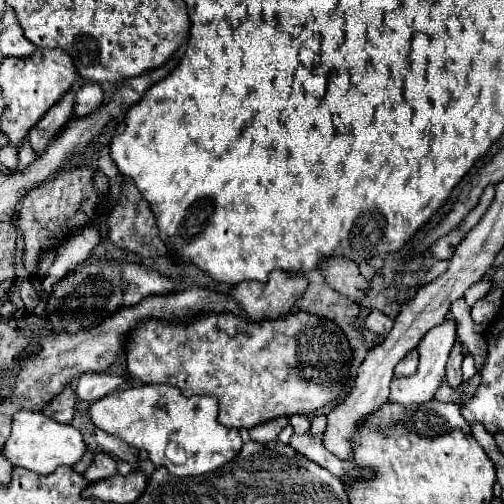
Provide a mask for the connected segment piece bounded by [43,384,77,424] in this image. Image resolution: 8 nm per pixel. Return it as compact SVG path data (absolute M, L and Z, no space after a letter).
M65 386L65 390L55 396L51 400L51 404L43 410L49 418L57 420L57 422L63 422L63 424L69 424L73 420L73 412L75 412L75 402L77 402L77 396L73 392L73 386Z

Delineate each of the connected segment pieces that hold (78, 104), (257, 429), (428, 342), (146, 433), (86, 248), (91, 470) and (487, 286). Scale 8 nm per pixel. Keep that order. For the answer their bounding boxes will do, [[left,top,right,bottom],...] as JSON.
[[75,82,103,116],[249,416,289,442],[389,320,457,406],[89,386,241,476],[41,226,101,292],[83,452,117,482],[463,278,493,306]]

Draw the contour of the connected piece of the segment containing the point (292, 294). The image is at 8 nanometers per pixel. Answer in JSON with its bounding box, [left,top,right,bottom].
[231,270,309,320]

